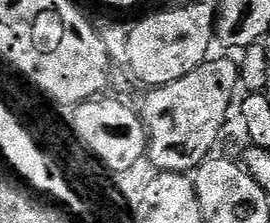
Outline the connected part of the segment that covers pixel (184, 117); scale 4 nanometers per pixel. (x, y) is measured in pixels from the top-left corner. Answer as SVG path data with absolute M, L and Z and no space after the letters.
M218 57L215 61L207 59L188 71L188 75L147 92L150 94L140 104L140 116L148 138L148 161L155 165L155 170L189 174L215 152L214 144L218 136L223 136L228 107L239 80L239 62Z

